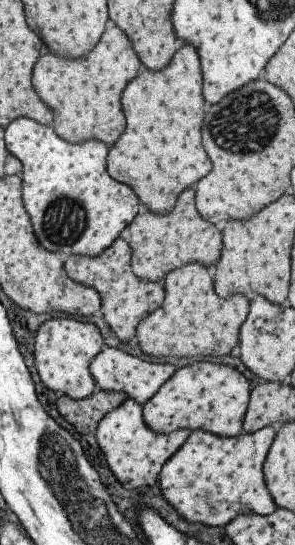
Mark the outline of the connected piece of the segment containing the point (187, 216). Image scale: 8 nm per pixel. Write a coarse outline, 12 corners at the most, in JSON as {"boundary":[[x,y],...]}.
{"boundary":[[193,189],[169,215],[127,228],[137,279],[161,281],[185,263],[209,267],[221,235],[197,215]]}

